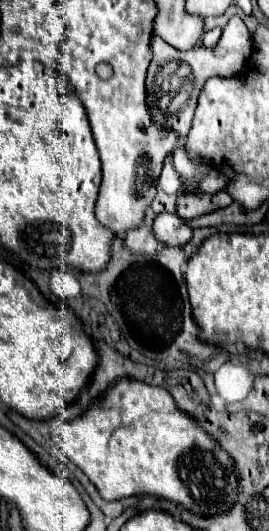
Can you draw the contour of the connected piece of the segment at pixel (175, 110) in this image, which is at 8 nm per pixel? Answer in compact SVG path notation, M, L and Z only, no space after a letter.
M232 17L228 25L224 27L224 33L216 47L194 47L190 51L180 51L168 45L162 37L154 35L152 37L152 51L154 59L148 67L148 77L146 77L146 91L148 91L148 105L150 105L150 115L154 117L156 125L170 127L178 131L178 137L184 137L192 125L192 115L196 109L198 93L208 77L236 77L244 63L246 57L250 57L250 45L252 37L248 27L240 17Z

